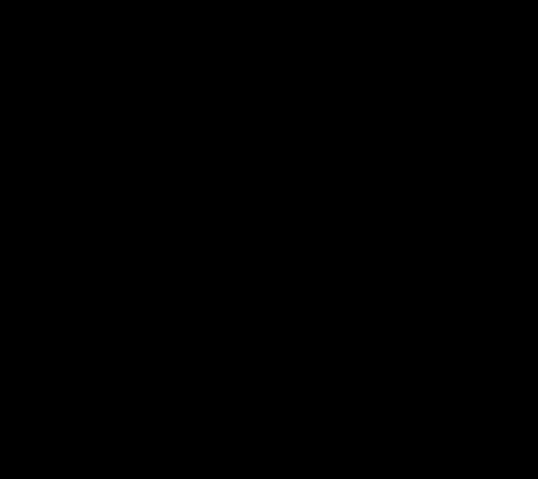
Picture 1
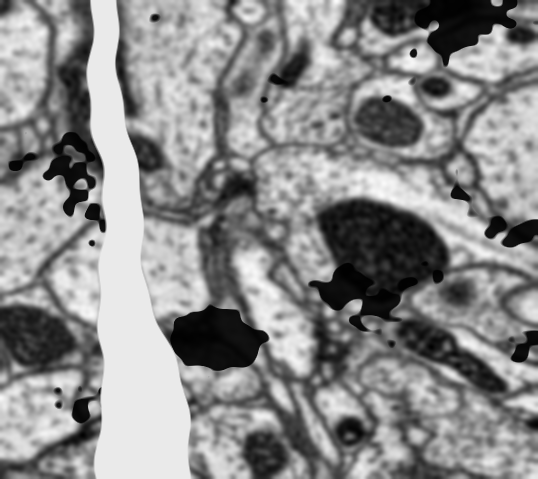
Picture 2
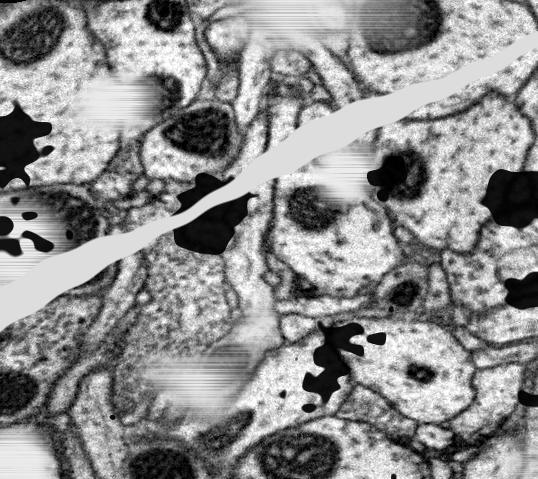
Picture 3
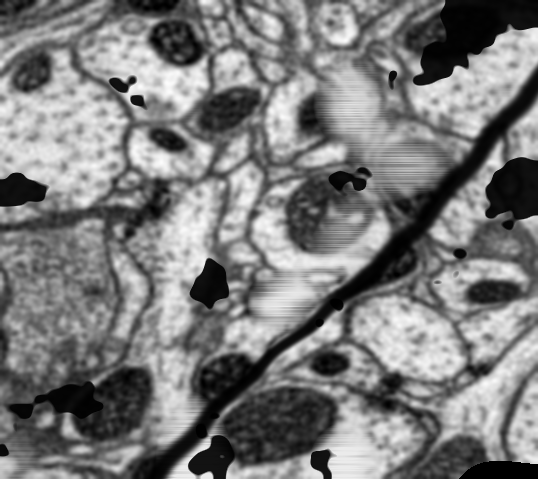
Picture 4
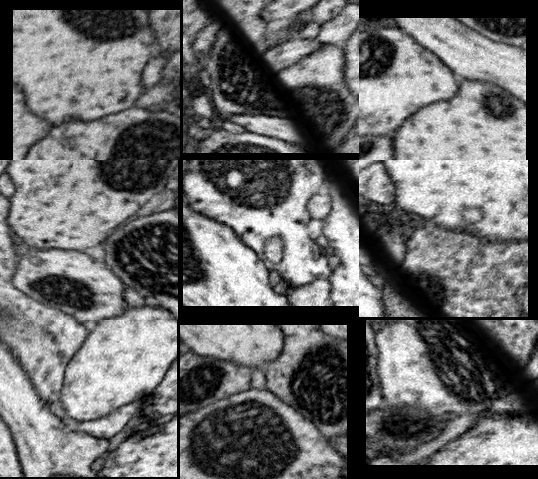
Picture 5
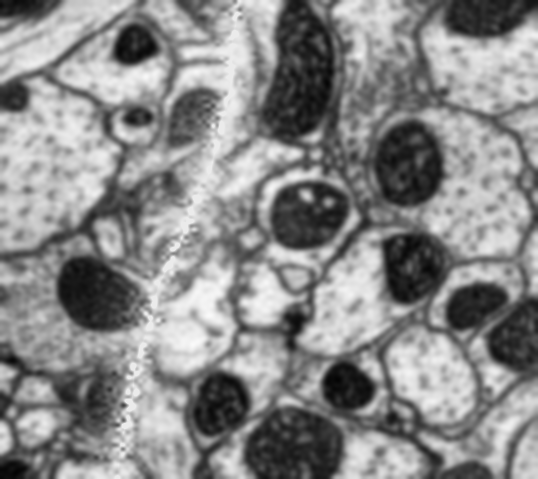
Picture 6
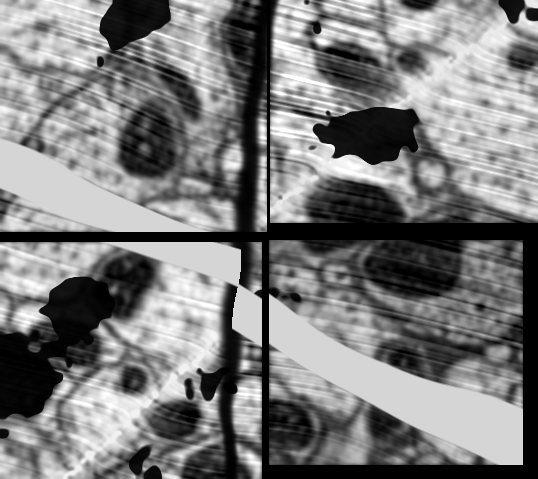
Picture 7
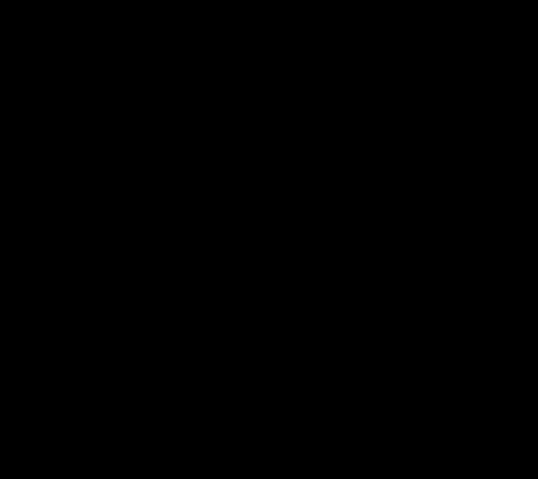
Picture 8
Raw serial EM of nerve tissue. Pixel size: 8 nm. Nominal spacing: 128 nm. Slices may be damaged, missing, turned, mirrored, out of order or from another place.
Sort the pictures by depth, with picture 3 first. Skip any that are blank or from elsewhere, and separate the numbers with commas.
3, 4, 5, 6, 7, 2

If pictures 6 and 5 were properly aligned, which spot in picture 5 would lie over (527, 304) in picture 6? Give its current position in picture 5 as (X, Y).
(18, 294)

